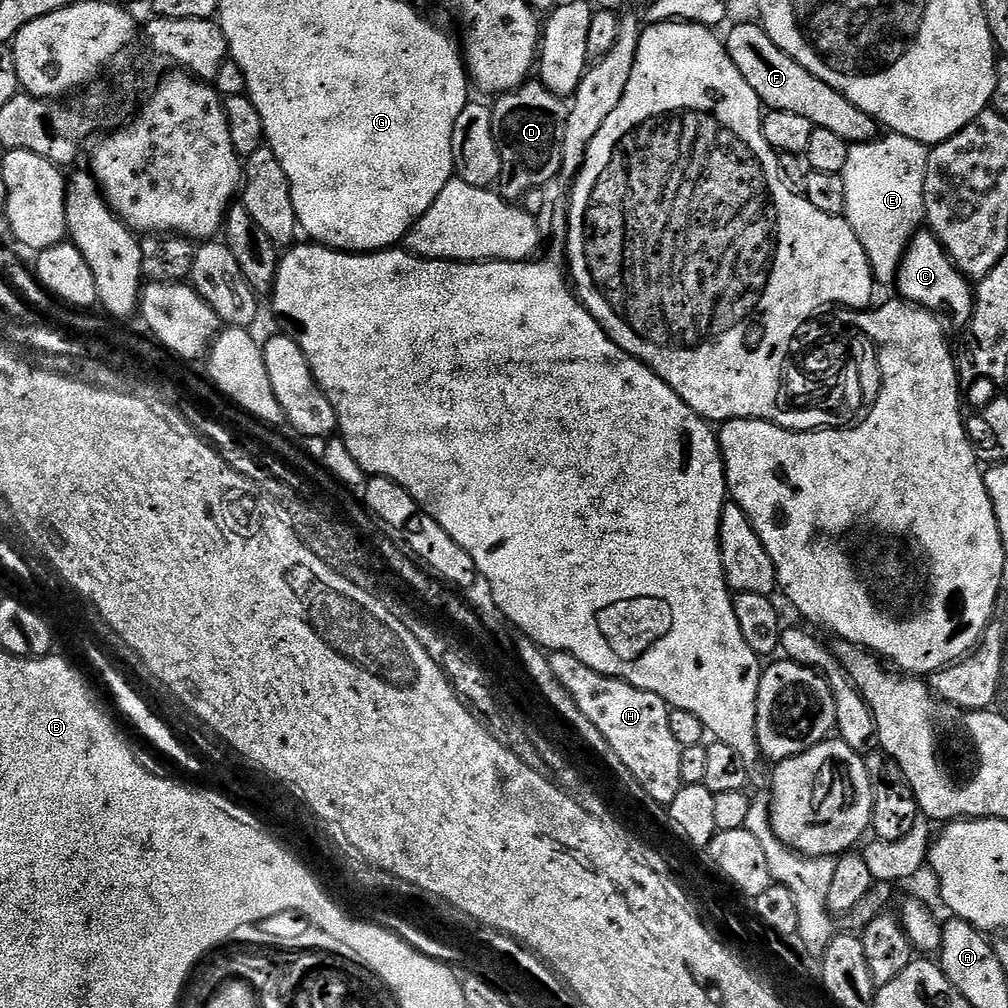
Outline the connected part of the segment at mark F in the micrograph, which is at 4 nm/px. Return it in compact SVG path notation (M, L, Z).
M759 23L734 25L726 35L726 47L734 66L738 66L742 78L750 82L750 90L758 94L765 109L802 114L802 118L810 118L813 128L830 130L850 146L877 139L878 125L873 116L867 116L865 112L858 110L858 106L854 106L854 102L847 100L841 92L822 82L797 60L790 58L790 54L782 51Z

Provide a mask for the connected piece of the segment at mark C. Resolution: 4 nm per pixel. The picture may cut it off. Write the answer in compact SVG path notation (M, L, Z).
M920 230L913 236L904 257L900 259L900 266L896 270L895 291L907 300L909 304L917 305L929 310L948 308L948 312L961 326L967 325L972 319L972 305L974 303L974 288L968 277L963 276L956 268L954 261L948 256L940 244L940 239L932 235L931 231Z

